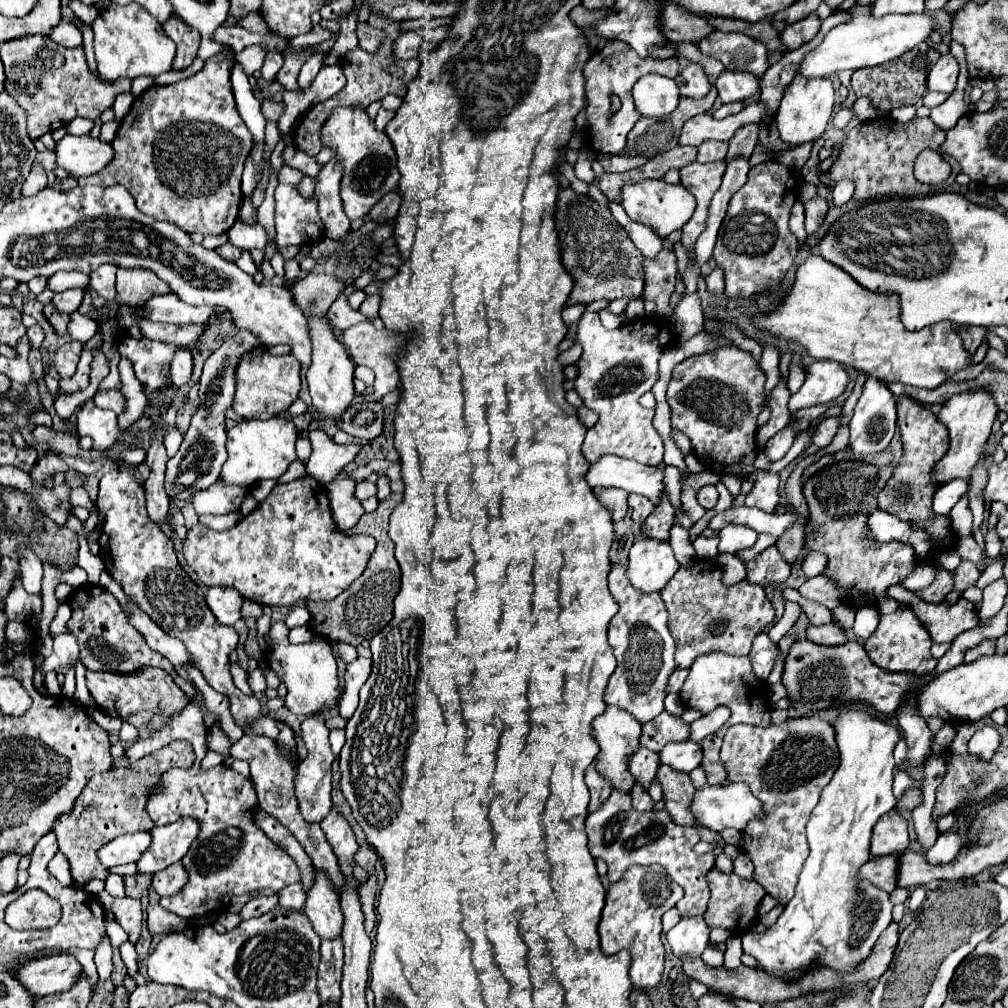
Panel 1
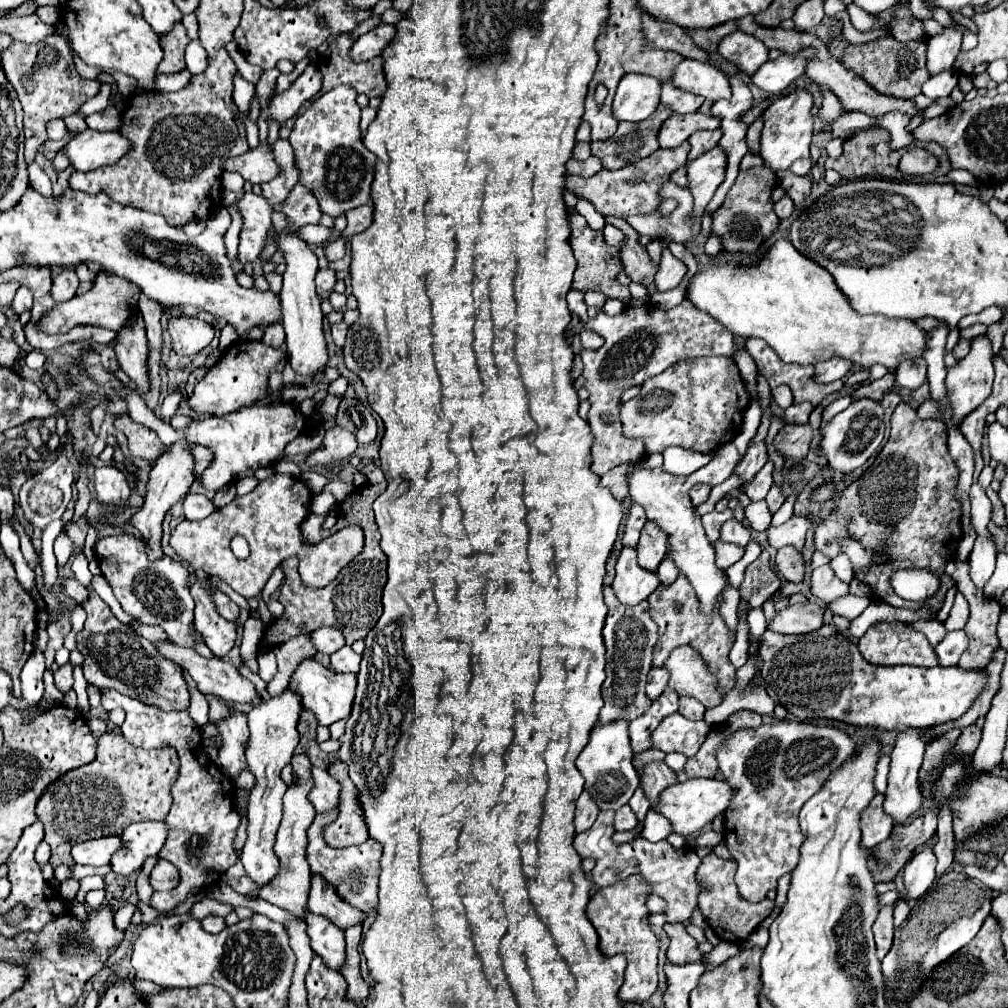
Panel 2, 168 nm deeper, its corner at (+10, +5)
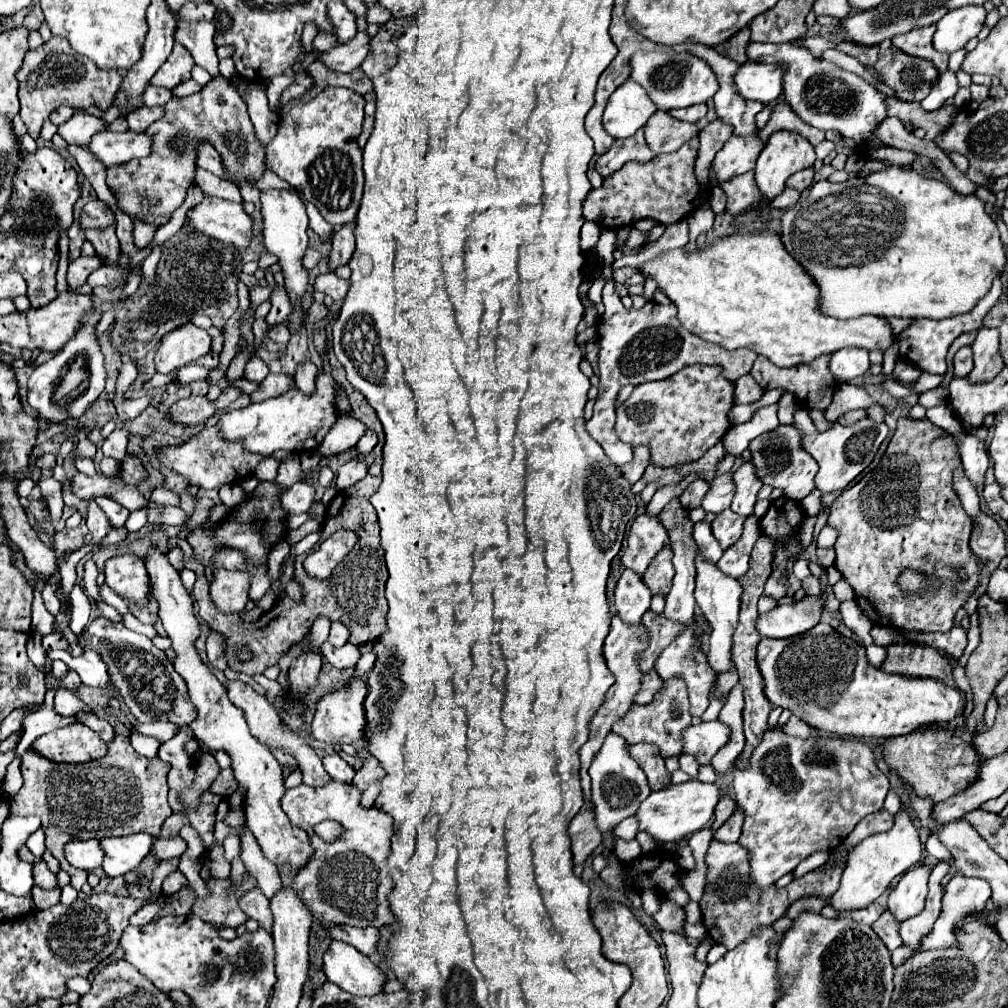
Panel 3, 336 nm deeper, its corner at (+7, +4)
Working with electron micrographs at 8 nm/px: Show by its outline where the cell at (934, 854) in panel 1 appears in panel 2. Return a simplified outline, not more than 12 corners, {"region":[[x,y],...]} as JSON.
{"region":[[932,848],[904,866],[904,898],[918,900],[936,880]]}

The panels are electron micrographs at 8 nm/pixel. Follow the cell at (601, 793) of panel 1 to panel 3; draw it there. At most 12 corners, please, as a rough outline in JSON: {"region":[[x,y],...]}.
{"region":[[593,809],[569,823],[575,863],[583,863],[601,843]]}

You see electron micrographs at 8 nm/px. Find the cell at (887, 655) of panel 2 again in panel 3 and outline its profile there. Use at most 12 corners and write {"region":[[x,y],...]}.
{"region":[[889,643],[881,671],[937,677],[949,661],[929,645]]}

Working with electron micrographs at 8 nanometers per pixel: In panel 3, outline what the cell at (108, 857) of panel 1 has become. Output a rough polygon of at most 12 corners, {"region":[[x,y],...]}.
{"region":[[97,839],[71,841],[65,859],[79,869],[101,867],[105,851]]}

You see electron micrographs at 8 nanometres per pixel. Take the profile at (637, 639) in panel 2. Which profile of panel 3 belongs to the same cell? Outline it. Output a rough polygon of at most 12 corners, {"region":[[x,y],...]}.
{"region":[[613,615],[603,655],[615,683],[581,747],[581,785],[589,805],[589,763],[611,725],[641,687],[639,661],[649,647],[643,623]]}

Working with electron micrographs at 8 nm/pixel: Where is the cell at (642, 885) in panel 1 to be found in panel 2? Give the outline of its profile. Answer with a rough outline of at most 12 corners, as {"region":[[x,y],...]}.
{"region":[[638,876],[600,888],[586,914],[600,952],[628,958],[622,1002],[658,988],[658,938]]}

